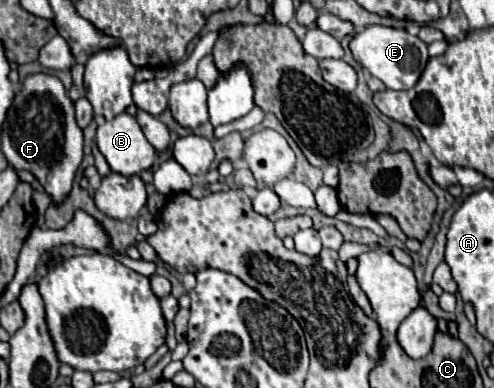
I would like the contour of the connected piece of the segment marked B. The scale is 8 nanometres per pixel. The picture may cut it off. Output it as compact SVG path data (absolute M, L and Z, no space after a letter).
M126 112L98 126L96 144L116 174L140 174L150 170L156 160L156 150L146 140L140 124Z

